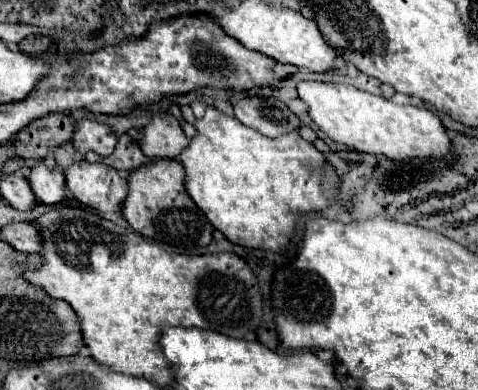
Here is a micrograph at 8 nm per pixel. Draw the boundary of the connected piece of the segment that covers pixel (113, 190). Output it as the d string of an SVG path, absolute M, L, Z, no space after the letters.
M75 161L65 169L67 189L77 201L103 213L119 211L125 195L127 181L109 165Z

